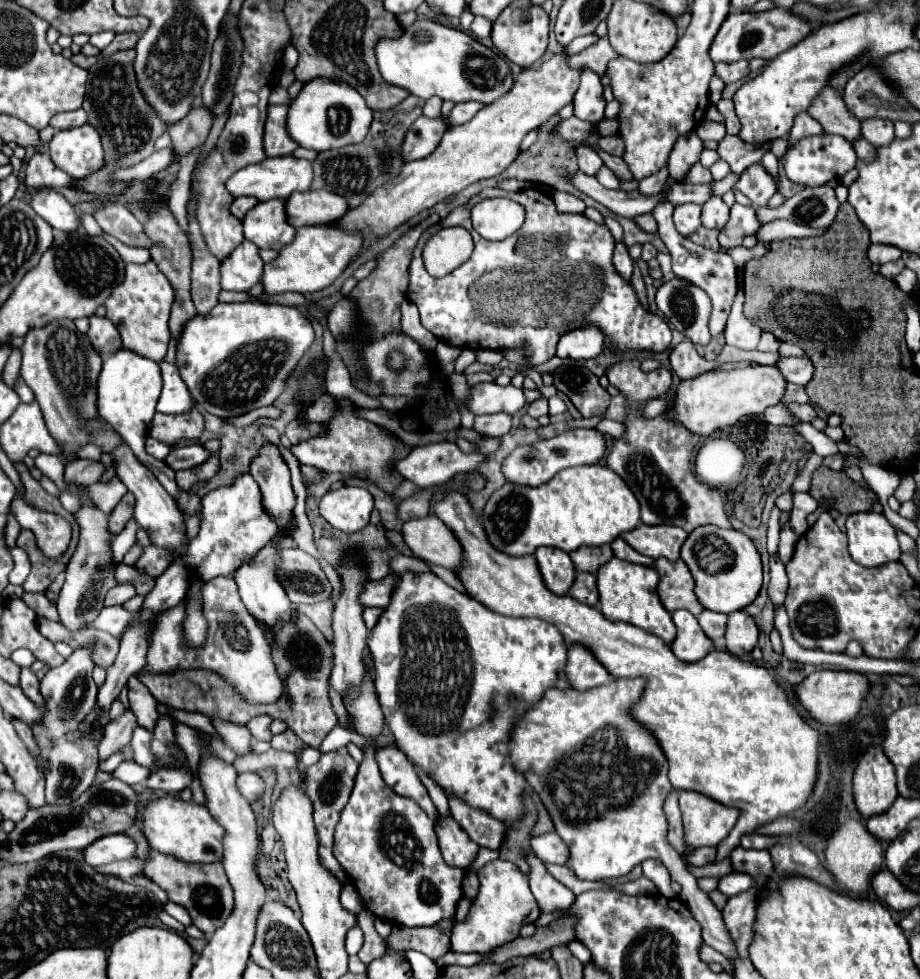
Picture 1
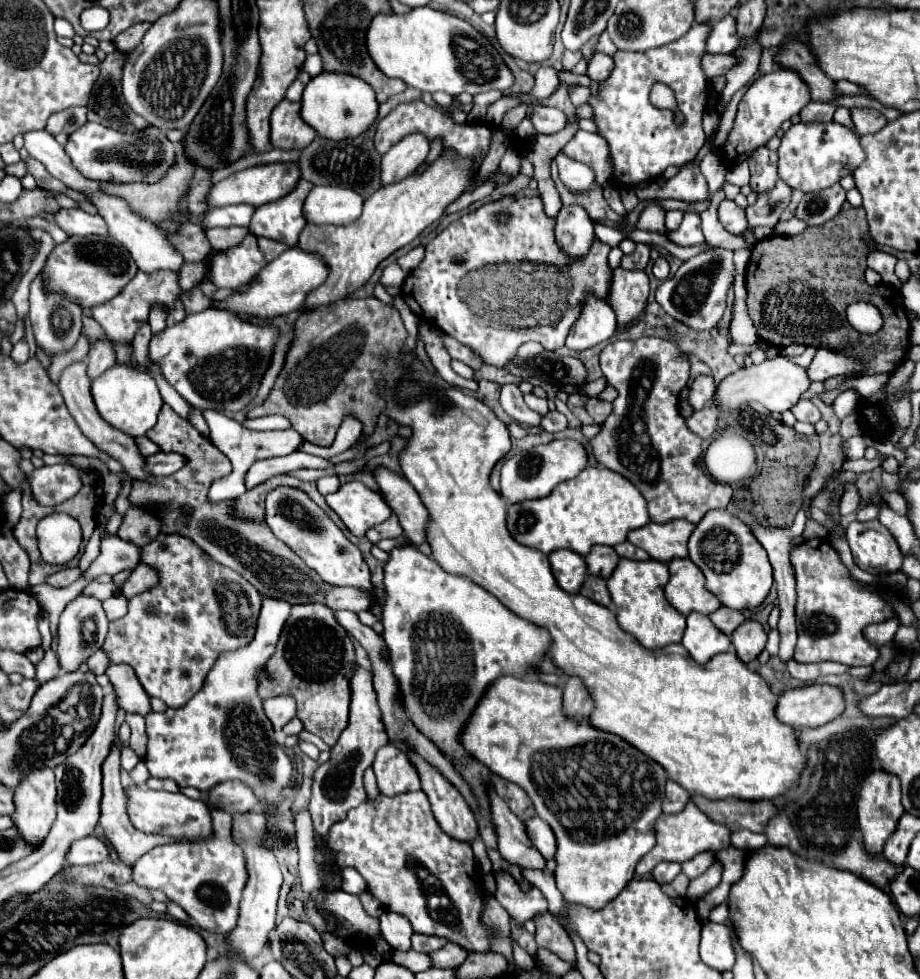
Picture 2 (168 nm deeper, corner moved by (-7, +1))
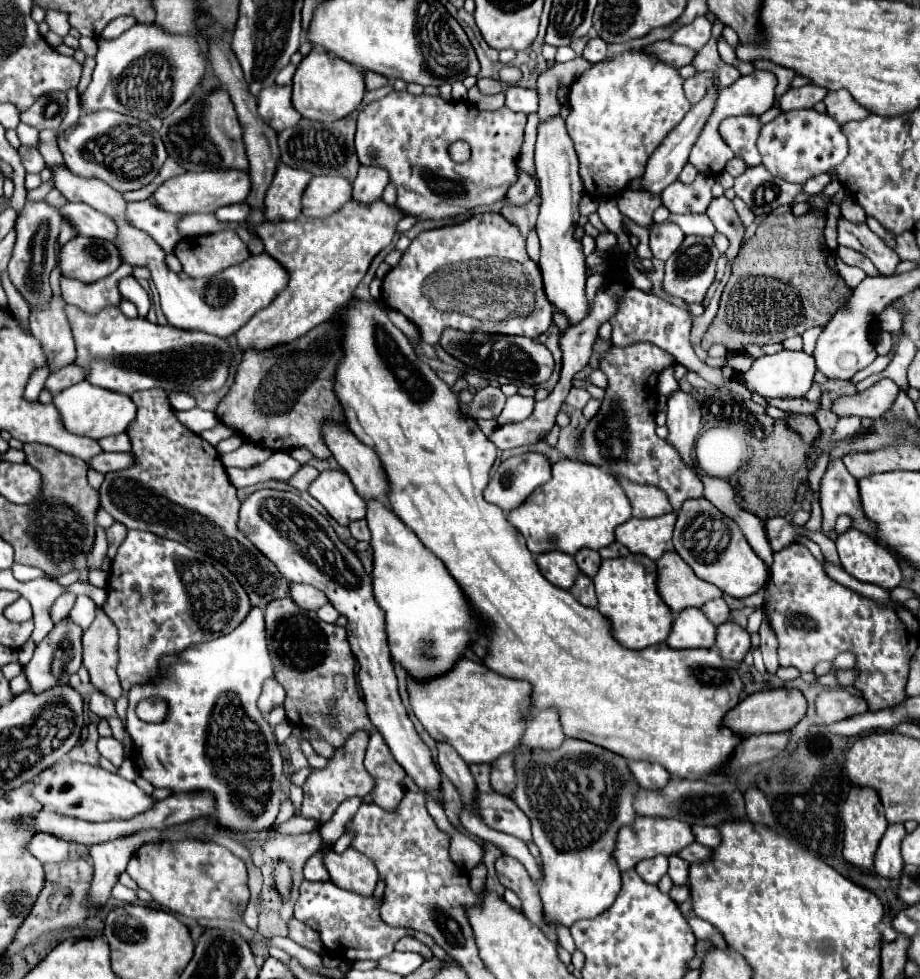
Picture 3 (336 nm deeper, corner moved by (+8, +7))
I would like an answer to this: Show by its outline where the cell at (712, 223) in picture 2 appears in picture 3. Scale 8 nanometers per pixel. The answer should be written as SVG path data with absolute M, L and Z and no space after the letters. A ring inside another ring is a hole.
M698 213L698 215L672 215L670 221L676 221L686 235L712 237L716 233L716 227L712 225L712 221L708 219L706 213Z

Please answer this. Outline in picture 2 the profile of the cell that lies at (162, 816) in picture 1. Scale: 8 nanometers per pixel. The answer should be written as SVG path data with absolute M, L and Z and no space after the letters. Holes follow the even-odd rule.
M127 787L127 815L131 823L145 833L163 833L171 837L187 837L187 839L197 839L197 837L207 837L213 833L213 823L211 823L211 813L205 807L203 801L193 801L185 797L183 793L169 793L169 791L153 791L143 787Z

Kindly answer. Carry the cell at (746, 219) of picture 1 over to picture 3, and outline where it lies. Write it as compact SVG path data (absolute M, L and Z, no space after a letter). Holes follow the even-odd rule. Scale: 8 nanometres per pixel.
M764 165L746 169L740 177L734 179L736 195L756 213L772 213L780 205L788 205L800 195L802 185L792 185L782 179L776 179L766 171Z

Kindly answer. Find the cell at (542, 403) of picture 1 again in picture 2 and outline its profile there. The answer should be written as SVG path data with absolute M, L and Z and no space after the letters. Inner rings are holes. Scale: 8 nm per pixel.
M507 384L501 387L499 403L501 403L503 411L513 419L519 419L519 421L531 423L531 425L539 425L541 423L541 417L535 415L535 411L531 411L525 405L525 401L521 397L521 390L517 387L517 384Z

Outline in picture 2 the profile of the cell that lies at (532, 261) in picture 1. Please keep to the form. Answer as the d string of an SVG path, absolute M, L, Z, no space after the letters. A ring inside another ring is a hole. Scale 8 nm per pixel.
M505 197L497 203L483 205L481 209L453 221L445 231L427 243L425 259L403 281L401 297L419 319L425 319L457 339L461 345L469 347L483 359L483 363L503 367L513 359L517 347L527 341L537 341L547 351L555 351L565 345L565 337L579 317L585 295L595 293L599 299L607 299L611 285L607 255L611 247L595 239L589 253L579 261L571 261L563 253L557 257L553 227L555 219L545 215L539 197ZM501 213L509 215L507 223L497 223L497 215ZM537 247L547 251L545 259L537 257Z

